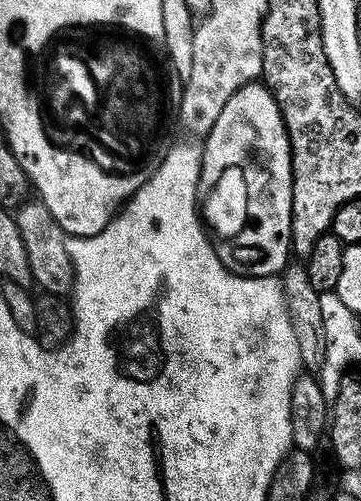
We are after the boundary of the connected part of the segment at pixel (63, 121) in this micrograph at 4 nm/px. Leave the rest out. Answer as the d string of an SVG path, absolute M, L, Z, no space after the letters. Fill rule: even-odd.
M74 25L66 29L62 29L60 33L54 34L49 40L49 44L45 46L40 54L41 66L37 69L37 85L35 81L35 93L38 98L41 98L41 107L44 112L41 122L45 128L45 134L49 136L54 145L69 147L74 144L73 135L77 134L79 140L82 141L79 145L80 152L85 156L90 157L96 165L103 167L108 173L141 173L142 171L151 171L160 164L165 153L170 147L173 133L173 121L178 120L178 106L181 104L181 95L179 92L179 78L173 72L173 66L169 63L169 57L156 44L150 43L145 38L138 35L121 35L125 37L116 37L116 32L107 31L103 25ZM49 111L61 113L59 115L49 115Z

